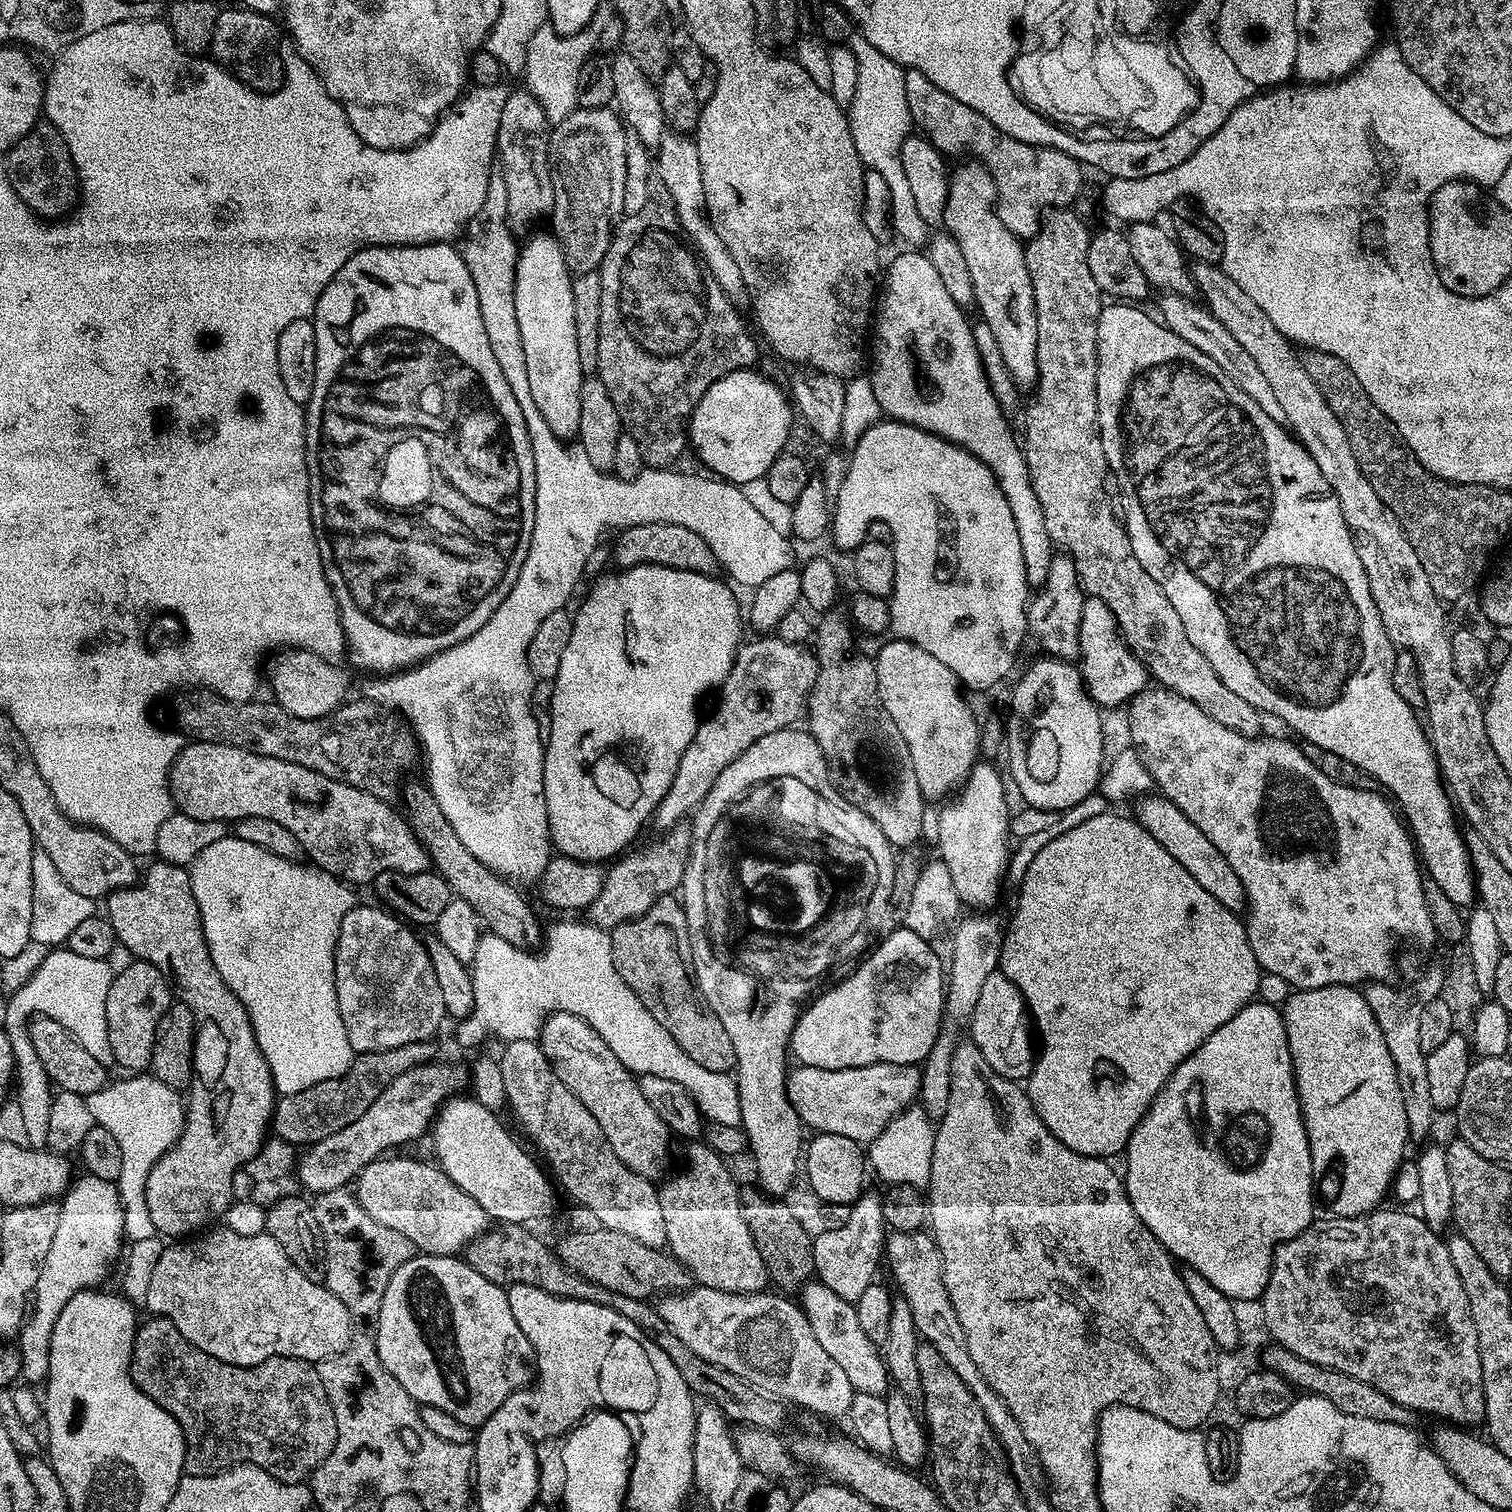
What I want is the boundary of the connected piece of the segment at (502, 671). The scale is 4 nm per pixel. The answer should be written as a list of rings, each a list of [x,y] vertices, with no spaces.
[[[500,350],[498,366],[502,366],[502,374],[506,374],[506,382],[510,382],[510,390],[514,394],[514,398],[518,398],[518,406],[522,406],[522,418],[526,418],[526,426],[530,434],[530,446],[534,454],[534,474],[536,475],[536,493],[534,494],[534,526],[536,528],[532,531],[526,562],[522,562],[522,570],[518,574],[510,594],[506,594],[506,598],[500,603],[498,610],[494,610],[494,614],[490,614],[490,622],[486,622],[486,626],[482,626],[482,630],[478,630],[470,638],[456,644],[460,648],[460,688],[450,688],[450,754],[468,756],[468,845],[466,845],[466,850],[470,850],[470,854],[474,854],[474,858],[478,858],[478,862],[485,864],[496,875],[504,877],[509,882],[519,882],[524,885],[530,883],[531,880],[533,883],[542,874],[542,870],[546,870],[549,859],[554,852],[548,834],[548,811],[546,810],[546,794],[544,793],[545,741],[540,740],[538,724],[534,720],[534,714],[531,713],[531,690],[534,677],[528,665],[530,638],[534,638],[534,630],[538,630],[538,626],[542,626],[542,618],[546,618],[546,614],[551,612],[561,611],[567,605],[564,603],[571,598],[572,591],[575,590],[576,583],[579,582],[580,575],[583,574],[584,567],[588,564],[588,559],[595,554],[596,547],[599,546],[600,539],[603,538],[607,528],[623,530],[630,526],[649,524],[650,522],[666,522],[674,526],[686,526],[686,530],[694,530],[694,534],[701,536],[708,549],[714,554],[717,565],[728,571],[729,577],[727,576],[727,579],[729,581],[737,580],[738,583],[745,584],[745,589],[754,589],[762,582],[766,582],[766,578],[770,578],[772,574],[782,574],[782,570],[793,567],[792,548],[788,545],[788,535],[791,533],[792,505],[782,502],[776,497],[770,490],[767,479],[746,482],[741,487],[739,484],[730,484],[708,474],[691,476],[688,472],[680,473],[672,468],[646,466],[634,479],[620,480],[611,471],[596,468],[594,462],[590,462],[590,458],[586,458],[586,454],[579,446],[560,448],[561,437],[556,436],[554,430],[550,430],[550,426],[546,426],[546,418],[542,418],[538,406],[534,406],[534,398],[530,398],[530,381],[528,381],[527,375],[516,374],[512,370],[512,366],[508,366],[506,350]]]

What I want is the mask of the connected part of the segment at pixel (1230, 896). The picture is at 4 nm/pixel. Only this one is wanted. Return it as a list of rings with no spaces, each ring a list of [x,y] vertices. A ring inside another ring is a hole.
[[[1156,794],[1140,801],[1142,802],[1134,811],[1134,816],[1148,831],[1150,838],[1155,838],[1162,846],[1166,846],[1167,852],[1189,872],[1190,878],[1194,878],[1198,886],[1202,886],[1202,890],[1207,890],[1212,897],[1218,898],[1218,902],[1222,902],[1222,906],[1226,906],[1231,912],[1243,913],[1246,901],[1242,882],[1238,874],[1230,870],[1230,862],[1226,862],[1226,858],[1218,854],[1214,842],[1210,842],[1210,838],[1206,838],[1206,834],[1202,834],[1202,830],[1198,830],[1198,826],[1194,826],[1194,822],[1190,822],[1190,818],[1186,818],[1186,814],[1182,814],[1182,810],[1178,810],[1170,801]]]

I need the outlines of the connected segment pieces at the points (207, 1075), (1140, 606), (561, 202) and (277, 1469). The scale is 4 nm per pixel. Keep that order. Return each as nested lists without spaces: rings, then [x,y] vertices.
[[[161,859],[155,863],[145,872],[143,869],[142,875],[131,888],[119,888],[116,892],[108,893],[106,919],[111,922],[122,948],[124,944],[125,950],[133,952],[131,955],[135,959],[153,964],[160,972],[171,977],[174,984],[176,979],[179,999],[192,1009],[198,1025],[196,1045],[192,1047],[192,1082],[187,1093],[189,1096],[186,1096],[184,1128],[180,1131],[176,1145],[166,1150],[158,1162],[154,1162],[146,1178],[146,1210],[150,1210],[150,1222],[154,1222],[157,1233],[165,1237],[184,1238],[207,1229],[223,1217],[233,1201],[231,1176],[235,1171],[243,1169],[246,1161],[254,1157],[264,1143],[278,1093],[272,1084],[270,1066],[254,1038],[252,1023],[242,1002],[238,1002],[226,982],[220,980],[218,970],[210,958],[198,914],[198,902],[194,902],[194,890],[188,877],[189,869],[178,864],[168,864]]]
[[[1065,206],[1051,209],[1043,217],[1040,229],[1037,230],[1035,236],[1027,241],[1024,250],[1026,270],[1030,274],[1030,286],[1034,290],[1034,306],[1036,307],[1036,321],[1038,322],[1038,346],[1036,347],[1038,374],[1036,375],[1034,391],[1031,393],[1031,395],[1033,394],[1032,401],[1029,402],[1028,413],[1024,416],[1022,447],[1028,473],[1030,474],[1030,482],[1034,486],[1034,494],[1038,494],[1038,502],[1042,502],[1042,515],[1046,517],[1046,530],[1050,530],[1053,545],[1057,549],[1063,550],[1068,559],[1072,561],[1074,567],[1076,567],[1080,586],[1085,593],[1093,600],[1106,602],[1106,606],[1114,614],[1117,629],[1124,643],[1128,645],[1128,650],[1142,661],[1145,668],[1148,669],[1149,677],[1157,685],[1168,688],[1171,692],[1177,692],[1182,698],[1194,702],[1194,706],[1198,706],[1206,715],[1214,718],[1214,722],[1222,722],[1222,726],[1226,726],[1243,736],[1259,737],[1262,732],[1262,729],[1260,729],[1261,713],[1257,712],[1254,706],[1250,706],[1250,702],[1238,698],[1238,694],[1234,694],[1234,690],[1222,686],[1218,674],[1214,674],[1214,666],[1210,666],[1210,662],[1206,662],[1206,658],[1202,658],[1202,654],[1198,654],[1198,650],[1194,650],[1194,642],[1190,642],[1186,638],[1186,630],[1182,630],[1182,618],[1178,618],[1178,614],[1174,611],[1174,606],[1170,606],[1170,598],[1166,598],[1166,594],[1162,594],[1158,582],[1154,582],[1154,578],[1150,578],[1150,574],[1146,574],[1146,570],[1142,570],[1142,562],[1138,562],[1138,558],[1134,558],[1130,538],[1128,537],[1128,529],[1124,527],[1121,517],[1117,513],[1116,516],[1112,513],[1115,512],[1114,505],[1106,498],[1104,479],[1109,471],[1108,459],[1102,450],[1102,438],[1100,437],[1100,427],[1098,426],[1098,394],[1096,393],[1096,335],[1098,334],[1098,318],[1102,307],[1102,293],[1100,287],[1094,282],[1094,274],[1090,274],[1090,262],[1088,261],[1089,239],[1089,225],[1085,221],[1078,219],[1071,207]]]
[[[577,107],[575,112],[570,113],[561,124],[555,125],[551,129],[548,138],[548,169],[550,170],[550,178],[552,179],[552,189],[554,190],[554,202],[550,206],[552,212],[552,228],[550,228],[551,235],[556,237],[560,244],[560,249],[564,251],[564,260],[568,263],[569,269],[573,273],[579,274],[581,272],[595,272],[599,269],[601,262],[604,260],[606,250],[610,246],[612,237],[614,235],[614,220],[608,215],[612,212],[612,184],[616,186],[623,186],[626,182],[626,138],[624,133],[626,125],[619,115],[611,107],[607,108],[582,108]]]
[[[152,1316],[148,1318],[145,1324],[143,1321],[136,1330],[134,1350],[132,1351],[132,1377],[138,1386],[138,1390],[142,1390],[142,1394],[154,1398],[154,1402],[158,1402],[158,1406],[162,1406],[162,1410],[166,1410],[166,1414],[173,1416],[178,1422],[178,1426],[182,1426],[182,1434],[184,1435],[184,1470],[187,1475],[209,1476],[215,1472],[232,1468],[235,1464],[253,1464],[262,1470],[266,1470],[271,1476],[278,1478],[282,1482],[299,1484],[311,1477],[318,1465],[331,1454],[336,1445],[334,1410],[330,1406],[330,1398],[326,1394],[326,1386],[322,1386],[322,1378],[315,1363],[299,1360],[293,1356],[275,1356],[266,1362],[255,1364],[254,1366],[246,1366],[245,1368],[227,1364],[202,1350],[198,1350],[198,1346],[194,1346],[189,1340],[182,1338],[178,1326],[174,1326],[174,1322],[170,1322],[165,1316]]]

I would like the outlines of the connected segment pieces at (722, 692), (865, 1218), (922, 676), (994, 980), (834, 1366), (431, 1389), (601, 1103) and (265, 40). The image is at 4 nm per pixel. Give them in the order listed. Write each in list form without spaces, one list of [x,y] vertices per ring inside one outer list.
[[[775,638],[756,639],[760,640],[745,643],[737,651],[728,677],[718,689],[720,697],[712,717],[697,723],[694,738],[690,746],[686,746],[678,770],[674,770],[674,782],[670,782],[670,790],[666,790],[656,807],[654,824],[660,830],[670,829],[695,813],[706,794],[710,794],[710,786],[714,786],[718,774],[722,774],[738,754],[750,750],[758,738],[766,738],[766,734],[774,734],[774,730],[799,725],[805,719],[808,696],[818,678],[815,651],[804,644]]]
[[[861,1195],[851,1207],[847,1223],[836,1230],[826,1229],[812,1237],[812,1253],[815,1279],[834,1294],[838,1294],[838,1298],[855,1302],[877,1279],[876,1266],[882,1262],[886,1225],[882,1214],[882,1199],[879,1195]]]
[[[895,638],[889,641],[889,644],[881,643],[880,653],[874,657],[880,701],[882,706],[886,706],[886,714],[894,718],[894,726],[898,726],[902,738],[908,744],[914,774],[918,778],[920,793],[925,801],[943,801],[959,789],[969,771],[978,763],[978,757],[981,755],[981,725],[976,724],[976,716],[972,713],[971,706],[964,701],[965,693],[962,691],[960,679],[945,664],[938,662],[938,658],[931,654],[926,654],[922,646],[914,646],[910,642]]]
[[[998,970],[989,974],[982,986],[978,1006],[974,1006],[972,1011],[970,1040],[978,1046],[978,1050],[982,1050],[982,1058],[990,1062],[994,1072],[1017,1082],[1027,1081],[1034,1063],[1034,1048],[1028,1045],[1029,1025],[1020,1024],[1023,1020],[1026,1020],[1026,1005],[1018,986],[1014,986],[1014,982],[1010,982],[1010,978]]]
[[[692,1286],[683,1292],[661,1295],[655,1309],[662,1322],[666,1322],[666,1326],[670,1326],[670,1330],[674,1330],[674,1334],[678,1334],[678,1338],[682,1338],[682,1342],[686,1342],[686,1346],[698,1354],[698,1358],[706,1358],[706,1362],[714,1362],[714,1366],[730,1370],[730,1374],[742,1378],[769,1397],[789,1400],[800,1408],[818,1412],[822,1416],[847,1417],[854,1395],[850,1378],[846,1378],[838,1362],[834,1362],[834,1358],[822,1350],[799,1303],[787,1295],[771,1291],[723,1292]]]
[[[414,1254],[402,1262],[398,1270],[394,1270],[386,1286],[386,1294],[382,1294],[382,1306],[374,1325],[376,1353],[385,1370],[417,1405],[437,1407],[468,1428],[476,1430],[484,1423],[488,1424],[507,1405],[508,1396],[516,1392],[508,1386],[508,1382],[498,1386],[492,1380],[476,1378],[476,1356],[480,1356],[480,1348],[486,1352],[504,1348],[506,1338],[514,1336],[517,1327],[518,1322],[514,1322],[507,1291],[501,1285],[482,1278],[478,1270],[470,1267],[467,1259]]]
[[[553,1012],[544,1019],[538,1043],[554,1074],[562,1078],[562,1086],[566,1086],[566,1090],[570,1090],[570,1094],[590,1110],[594,1122],[602,1126],[602,1134],[606,1134],[606,1142],[610,1142],[610,1150],[614,1150],[630,1170],[656,1178],[668,1160],[670,1133],[666,1122],[662,1122],[650,1107],[650,1102],[646,1102],[639,1079],[622,1066],[618,1058],[614,1058],[614,1050],[602,1042],[585,1020],[565,1012]]]
[[[243,6],[237,8],[220,8],[214,22],[212,35],[211,59],[221,64],[234,78],[238,78],[247,88],[255,92],[277,92],[285,87],[284,60],[280,57],[280,48],[276,39],[280,32],[272,21],[271,15],[255,12]]]

